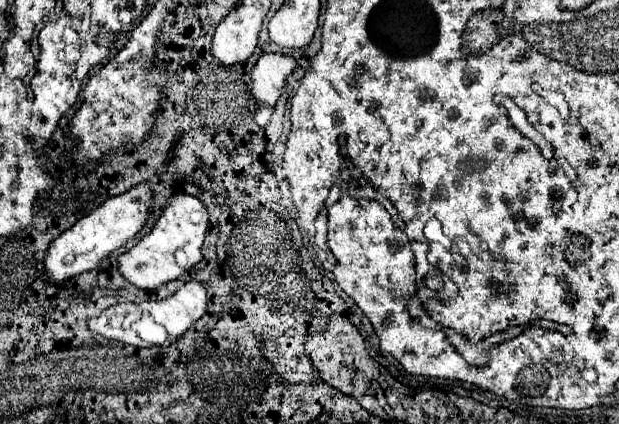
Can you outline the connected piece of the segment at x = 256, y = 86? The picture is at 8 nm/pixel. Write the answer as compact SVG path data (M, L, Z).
M265 53L259 57L251 69L251 93L257 101L255 121L257 125L267 125L277 99L281 97L287 75L297 67L297 61L291 55Z

